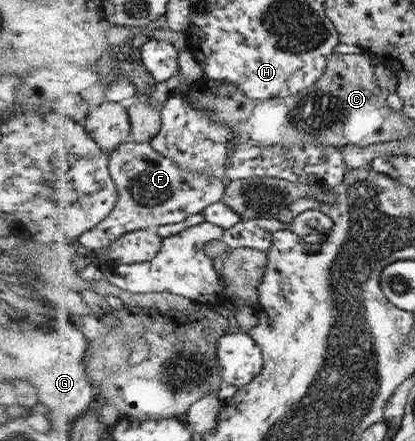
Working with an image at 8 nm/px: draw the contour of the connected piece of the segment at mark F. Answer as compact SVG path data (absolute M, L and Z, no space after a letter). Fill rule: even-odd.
M129 141L124 143L123 146L111 152L110 167L112 168L112 176L116 179L120 191L120 201L114 212L101 223L100 227L88 231L78 239L80 245L97 251L102 248L106 249L114 241L133 231L153 229L154 226L183 223L194 215L204 213L210 205L224 199L228 188L228 182L225 182L225 179L212 177L208 173L198 173L198 171L192 171L192 169L183 169L174 159L159 153L152 142Z

